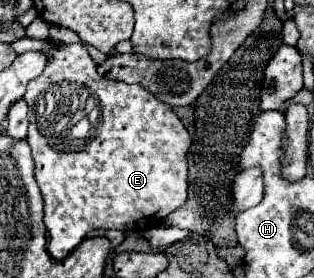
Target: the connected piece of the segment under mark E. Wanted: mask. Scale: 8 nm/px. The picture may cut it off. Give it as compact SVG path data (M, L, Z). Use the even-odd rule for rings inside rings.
M72 43L72 45L52 45L52 55L48 57L48 65L42 73L44 79L34 79L28 83L24 101L28 103L28 145L32 149L32 157L36 163L34 169L34 177L36 183L40 187L42 199L44 199L44 225L48 229L50 241L48 241L48 253L54 259L64 259L68 257L68 253L72 249L76 249L80 245L80 241L86 237L88 231L92 229L118 229L118 231L140 231L152 225L162 223L164 217L168 217L174 209L182 207L186 203L186 191L188 191L188 163L186 163L186 153L190 147L190 135L186 131L186 127L182 125L182 121L176 117L176 113L172 111L172 107L168 107L166 103L160 103L152 93L148 93L144 87L140 85L128 85L128 83L120 83L120 81L112 81L112 79L104 79L96 73L96 63L90 59L86 47L82 43ZM88 119L88 135L86 137L74 137L74 127L82 121Z

